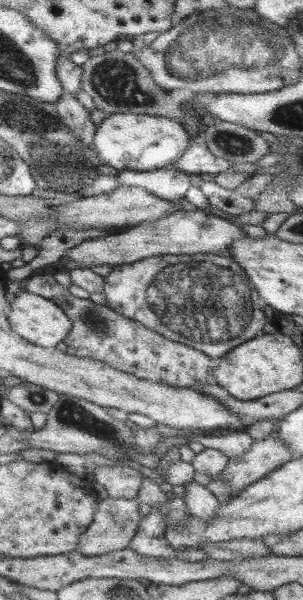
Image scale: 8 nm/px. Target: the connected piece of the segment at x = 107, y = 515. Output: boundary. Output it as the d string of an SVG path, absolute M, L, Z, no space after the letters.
M111 495L107 500L102 500L97 511L97 519L90 529L85 531L85 535L81 538L81 547L77 550L88 557L96 557L132 548L143 518L140 515L140 502L137 498L117 498Z

